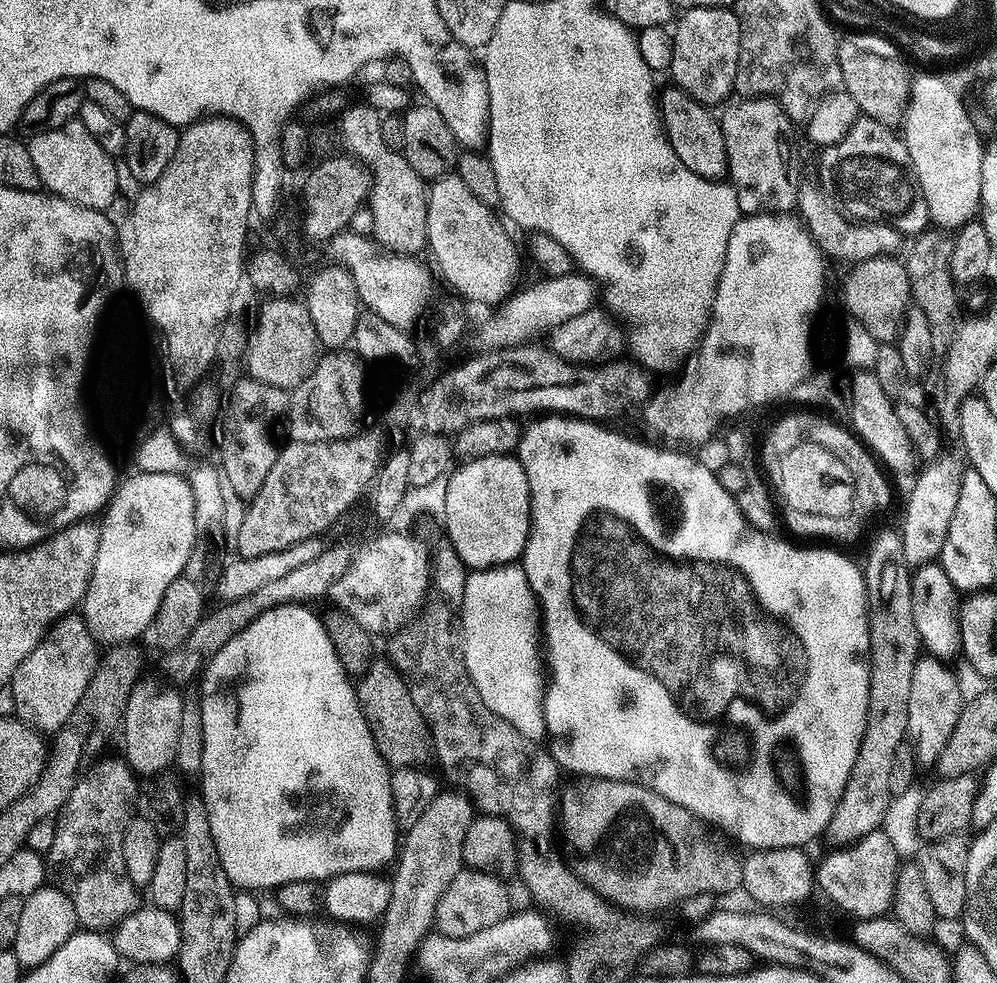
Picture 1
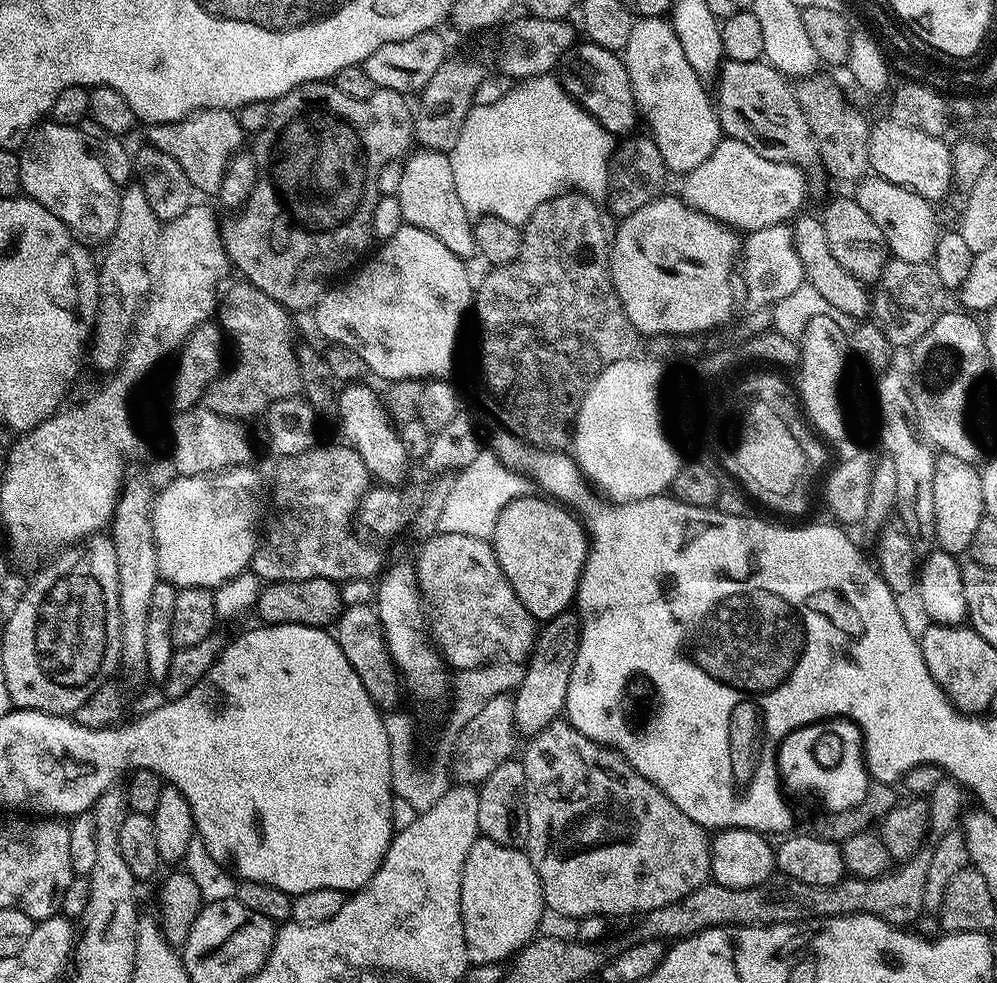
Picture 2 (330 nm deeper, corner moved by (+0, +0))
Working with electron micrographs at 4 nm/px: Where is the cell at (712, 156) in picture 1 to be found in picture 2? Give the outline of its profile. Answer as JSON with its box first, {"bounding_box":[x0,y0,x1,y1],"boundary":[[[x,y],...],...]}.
{"bounding_box":[562,42,638,138],"boundary":[[[580,42],[569,51],[563,68],[562,83],[572,99],[581,104],[607,132],[613,137],[624,138],[637,131],[638,109],[630,86],[630,74],[626,74],[626,66],[617,53],[591,42]]]}

